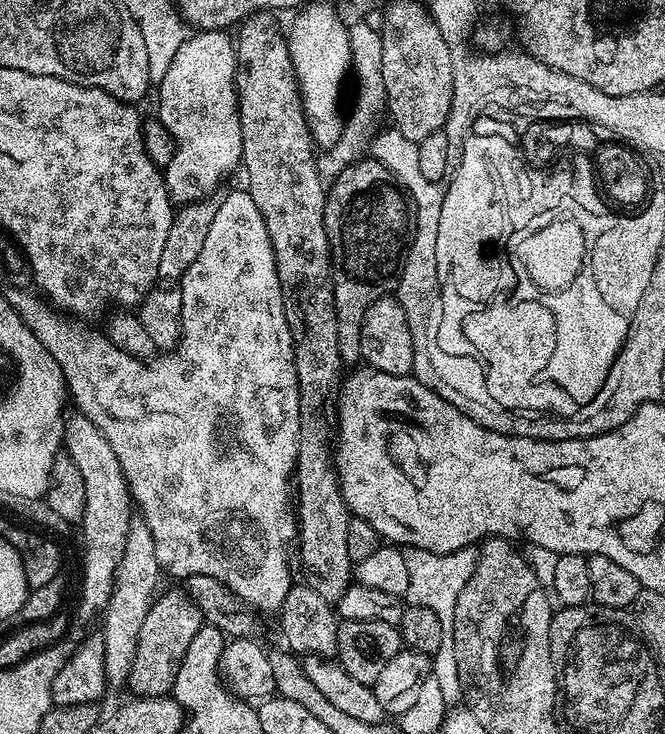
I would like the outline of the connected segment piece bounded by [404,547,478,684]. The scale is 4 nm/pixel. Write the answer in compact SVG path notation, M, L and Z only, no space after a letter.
M475 547L454 550L450 554L434 554L425 548L409 548L404 552L410 573L407 599L426 606L426 610L434 610L434 614L438 614L438 622L442 622L442 643L430 658L431 676L438 678L438 684L452 684L452 672L458 672L454 662L454 602L458 602L462 586L466 586L466 582L470 582L470 574L474 574L477 555Z

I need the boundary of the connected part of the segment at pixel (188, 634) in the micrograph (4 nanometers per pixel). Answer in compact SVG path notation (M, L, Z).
M163 592L153 599L146 618L142 620L134 662L130 666L127 687L133 688L132 692L137 697L163 696L171 693L180 660L186 654L194 634L198 634L202 623L200 611L189 600L187 592Z

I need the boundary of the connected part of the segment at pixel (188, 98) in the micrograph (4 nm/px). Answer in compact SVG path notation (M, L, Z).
M200 30L189 35L188 39L182 42L182 46L178 46L178 54L174 54L174 62L170 62L170 70L166 70L166 74L158 81L158 88L160 88L158 119L162 122L162 126L166 126L166 130L170 130L173 140L176 141L174 154L170 158L167 168L163 169L164 185L168 188L173 205L176 206L197 204L200 200L209 199L213 195L211 192L227 178L228 172L234 171L235 168L237 171L242 164L242 126L240 125L240 111L236 109L236 46L233 37L228 35L229 33L224 30L215 32Z

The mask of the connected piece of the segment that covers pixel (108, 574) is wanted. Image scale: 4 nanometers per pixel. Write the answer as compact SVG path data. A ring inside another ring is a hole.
M73 414L65 419L62 448L71 456L74 466L78 466L82 482L86 485L86 514L82 521L84 581L80 584L80 605L76 612L82 619L92 620L103 613L108 607L108 599L112 597L114 578L118 562L122 558L122 550L126 546L126 534L134 514L134 506L118 457L110 447L110 442L106 442L102 430L98 430L98 426L90 422L90 418Z

